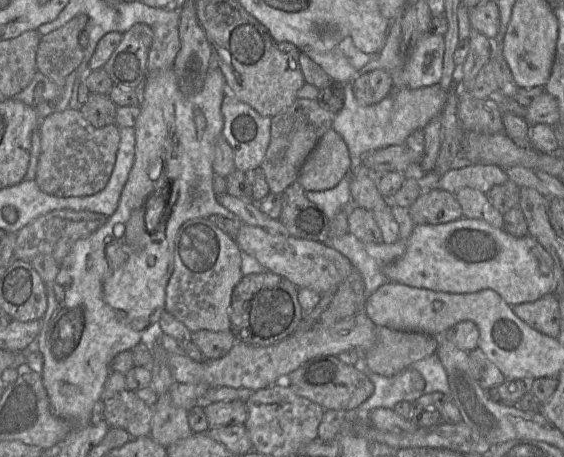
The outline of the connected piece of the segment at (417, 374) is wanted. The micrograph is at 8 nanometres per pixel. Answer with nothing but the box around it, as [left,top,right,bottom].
[345,354,450,416]

